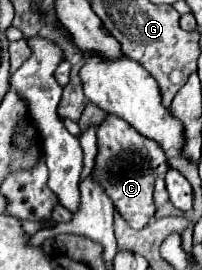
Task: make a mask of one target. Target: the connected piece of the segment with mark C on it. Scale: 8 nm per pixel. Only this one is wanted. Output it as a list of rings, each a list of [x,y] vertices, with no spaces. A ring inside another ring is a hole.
[[[109,116],[101,126],[97,126],[97,148],[99,154],[95,178],[101,180],[105,192],[111,196],[115,208],[121,212],[127,224],[135,230],[145,228],[155,214],[153,204],[155,178],[169,170],[165,152],[161,150],[161,146],[157,146],[157,142],[141,138],[141,134],[137,134],[127,122],[123,122],[117,116]],[[129,158],[133,158],[133,162]]]

